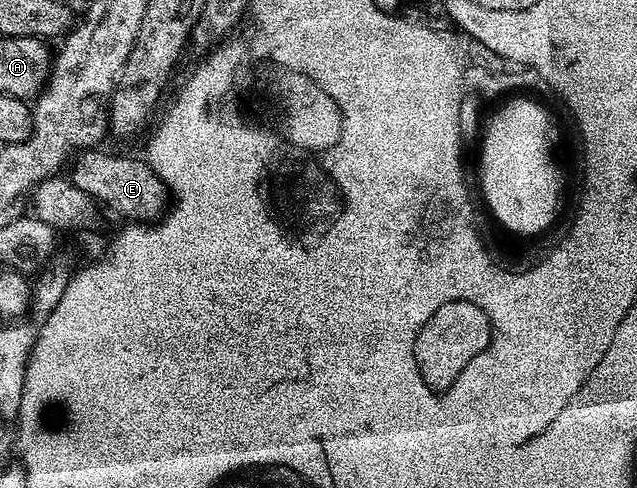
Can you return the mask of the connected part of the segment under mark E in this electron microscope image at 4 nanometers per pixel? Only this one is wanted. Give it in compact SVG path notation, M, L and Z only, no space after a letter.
M98 147L81 150L73 158L72 168L68 173L69 180L73 181L76 187L80 187L80 191L93 197L95 202L102 204L103 201L112 212L126 217L122 219L127 222L157 221L168 208L166 184L150 170L145 160L138 158L137 161L134 157L109 157L100 150Z

